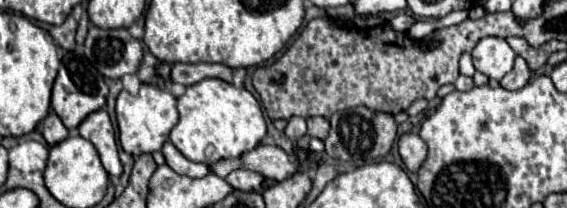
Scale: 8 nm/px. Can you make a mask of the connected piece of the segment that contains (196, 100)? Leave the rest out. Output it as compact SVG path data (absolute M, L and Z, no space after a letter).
M203 79L189 85L177 99L179 123L173 127L169 141L191 161L215 163L219 159L237 157L253 147L267 135L267 125L259 101L245 89L235 87L223 79Z

